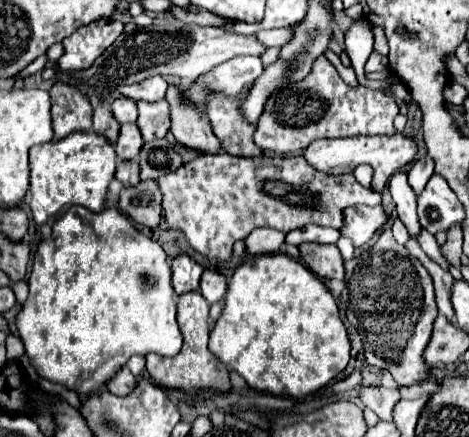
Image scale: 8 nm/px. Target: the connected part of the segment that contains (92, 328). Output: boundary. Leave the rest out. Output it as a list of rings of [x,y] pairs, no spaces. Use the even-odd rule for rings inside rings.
[[[70,206],[52,226],[50,240],[40,242],[28,280],[30,296],[16,314],[16,328],[30,366],[40,378],[88,396],[104,390],[106,382],[134,354],[178,354],[182,350],[182,334],[176,324],[176,294],[170,274],[162,246],[138,232],[124,214],[114,208],[92,214],[84,206]]]

